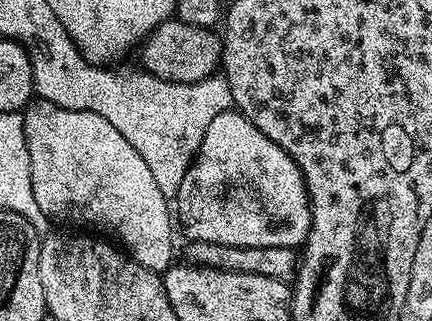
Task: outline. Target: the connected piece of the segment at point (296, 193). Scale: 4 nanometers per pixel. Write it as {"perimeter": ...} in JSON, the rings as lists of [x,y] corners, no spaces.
{"perimeter":[[[228,111],[217,115],[217,119],[213,119],[213,123],[209,123],[209,131],[205,131],[205,139],[201,143],[194,161],[185,171],[185,179],[181,179],[181,187],[173,199],[173,205],[177,210],[178,224],[180,221],[187,228],[188,238],[191,241],[221,243],[225,247],[285,247],[286,249],[295,249],[302,246],[303,242],[307,240],[311,226],[311,200],[307,198],[307,185],[303,181],[303,172],[285,150],[277,147],[277,143],[273,143],[273,139],[261,135],[261,131],[257,131],[255,124],[244,113],[238,111]]]}

